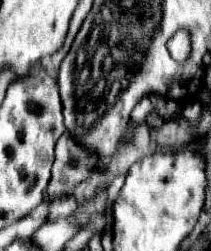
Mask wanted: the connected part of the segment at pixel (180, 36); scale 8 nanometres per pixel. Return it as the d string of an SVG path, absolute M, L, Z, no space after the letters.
M180 29L168 41L167 48L171 56L179 63L184 63L191 53L191 39L189 32L185 29Z

